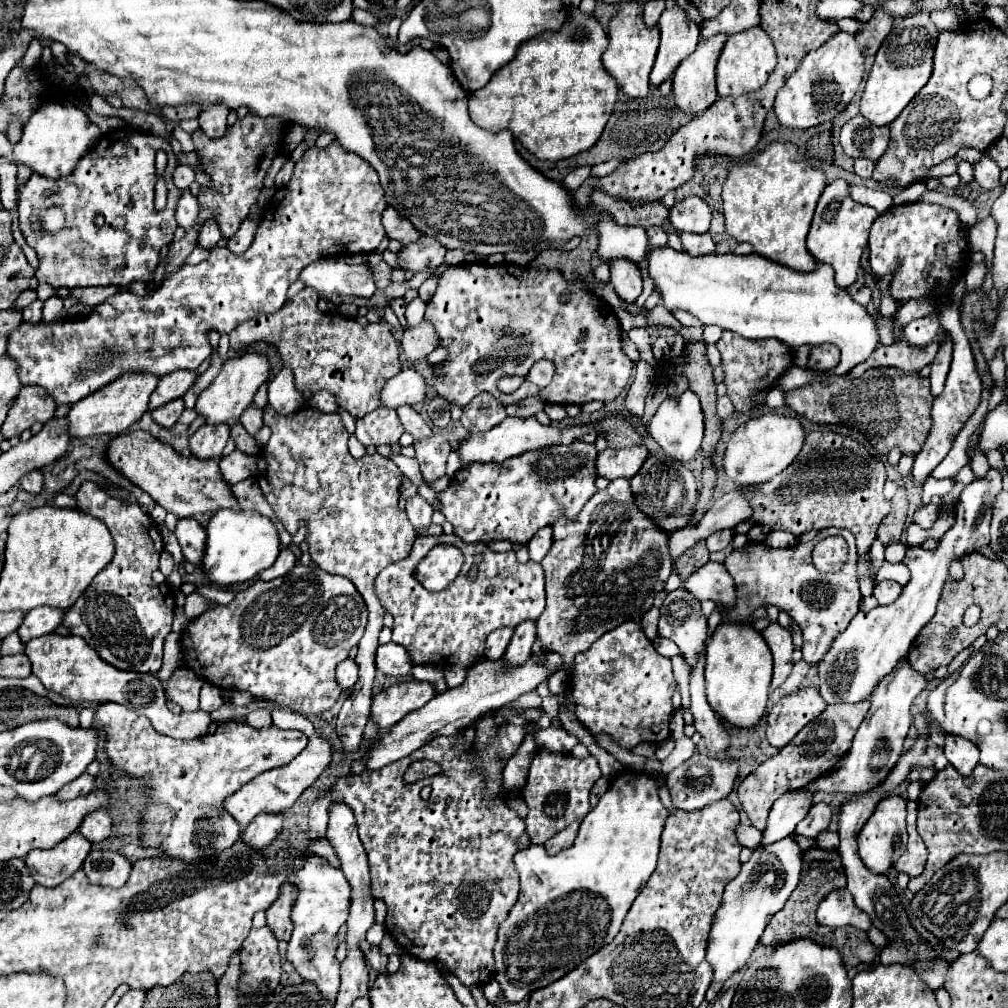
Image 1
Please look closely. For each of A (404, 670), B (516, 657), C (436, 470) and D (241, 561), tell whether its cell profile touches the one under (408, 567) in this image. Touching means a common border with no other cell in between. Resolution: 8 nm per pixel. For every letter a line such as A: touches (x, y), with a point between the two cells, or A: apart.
A: touches (404, 649)
B: touches (524, 622)
C: apart
D: apart

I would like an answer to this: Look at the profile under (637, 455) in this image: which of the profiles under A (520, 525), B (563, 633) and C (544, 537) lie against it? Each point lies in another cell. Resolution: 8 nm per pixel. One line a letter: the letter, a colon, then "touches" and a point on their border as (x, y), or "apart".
A: touches (594, 465)
B: touches (619, 478)
C: apart

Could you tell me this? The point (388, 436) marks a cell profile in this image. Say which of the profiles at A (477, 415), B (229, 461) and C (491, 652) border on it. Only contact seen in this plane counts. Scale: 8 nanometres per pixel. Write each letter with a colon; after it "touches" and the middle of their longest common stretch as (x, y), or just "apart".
A: apart
B: apart
C: apart

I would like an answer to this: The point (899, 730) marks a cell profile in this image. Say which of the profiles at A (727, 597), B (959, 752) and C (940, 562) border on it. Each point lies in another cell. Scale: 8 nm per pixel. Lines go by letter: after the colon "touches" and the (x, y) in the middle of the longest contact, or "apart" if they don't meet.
A: apart
B: apart
C: touches (886, 674)

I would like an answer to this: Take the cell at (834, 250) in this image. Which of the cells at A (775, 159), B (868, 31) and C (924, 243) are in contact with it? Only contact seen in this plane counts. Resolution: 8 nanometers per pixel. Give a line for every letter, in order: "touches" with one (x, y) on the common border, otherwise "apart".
A: touches (810, 225)
B: apart
C: touches (869, 229)

